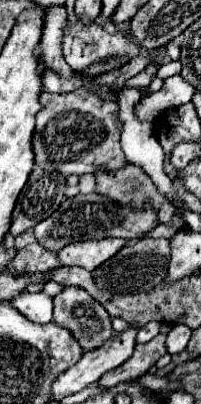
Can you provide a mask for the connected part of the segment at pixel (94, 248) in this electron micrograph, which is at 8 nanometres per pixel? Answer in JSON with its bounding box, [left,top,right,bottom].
[58,238,126,270]

